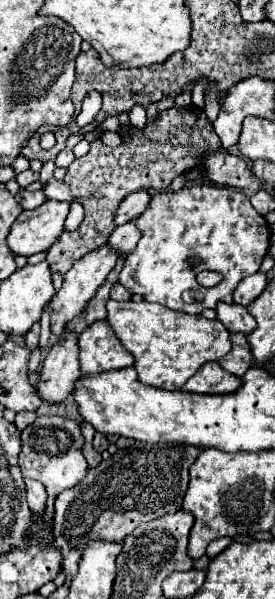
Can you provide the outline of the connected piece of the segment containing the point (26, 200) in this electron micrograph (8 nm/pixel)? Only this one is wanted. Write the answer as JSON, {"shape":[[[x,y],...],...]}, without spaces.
{"shape":[[[39,189],[39,191],[35,191],[35,193],[31,193],[31,191],[21,191],[21,201],[19,201],[19,205],[23,207],[23,209],[33,209],[33,207],[37,207],[39,203],[45,203],[47,201],[47,197],[45,197],[45,193],[43,193],[43,189]]]}

